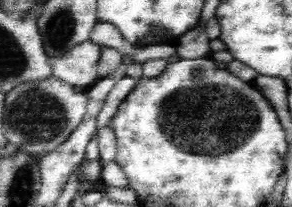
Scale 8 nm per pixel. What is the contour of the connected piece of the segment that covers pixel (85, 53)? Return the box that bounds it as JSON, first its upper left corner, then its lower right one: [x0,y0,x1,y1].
[49,39,102,88]

